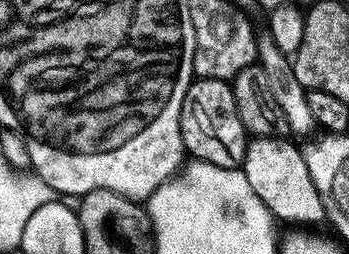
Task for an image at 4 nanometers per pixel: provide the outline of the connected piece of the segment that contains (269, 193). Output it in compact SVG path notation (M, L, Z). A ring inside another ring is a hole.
M260 134L247 141L242 170L254 186L254 194L266 205L273 217L284 220L316 220L324 216L318 190L306 170L304 153L288 140L275 140L275 135Z

